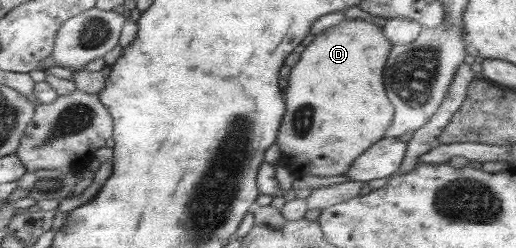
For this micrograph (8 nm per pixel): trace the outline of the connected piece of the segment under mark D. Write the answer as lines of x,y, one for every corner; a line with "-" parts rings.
343,19
336,26
326,28
320,34
305,46
304,50
300,52
298,61
290,68
287,74
287,85
283,93
283,102
285,105
283,116
276,132
276,138
273,145
280,150
281,161
285,163
293,174
297,177
304,175
313,175
314,177
332,177
343,175
348,171
352,162
358,157
366,148
372,146
376,141
384,138
385,129
391,124
393,118
393,107
384,91
383,84
383,65
386,63
387,55
389,54
391,45
384,37
380,27
364,21
361,19

